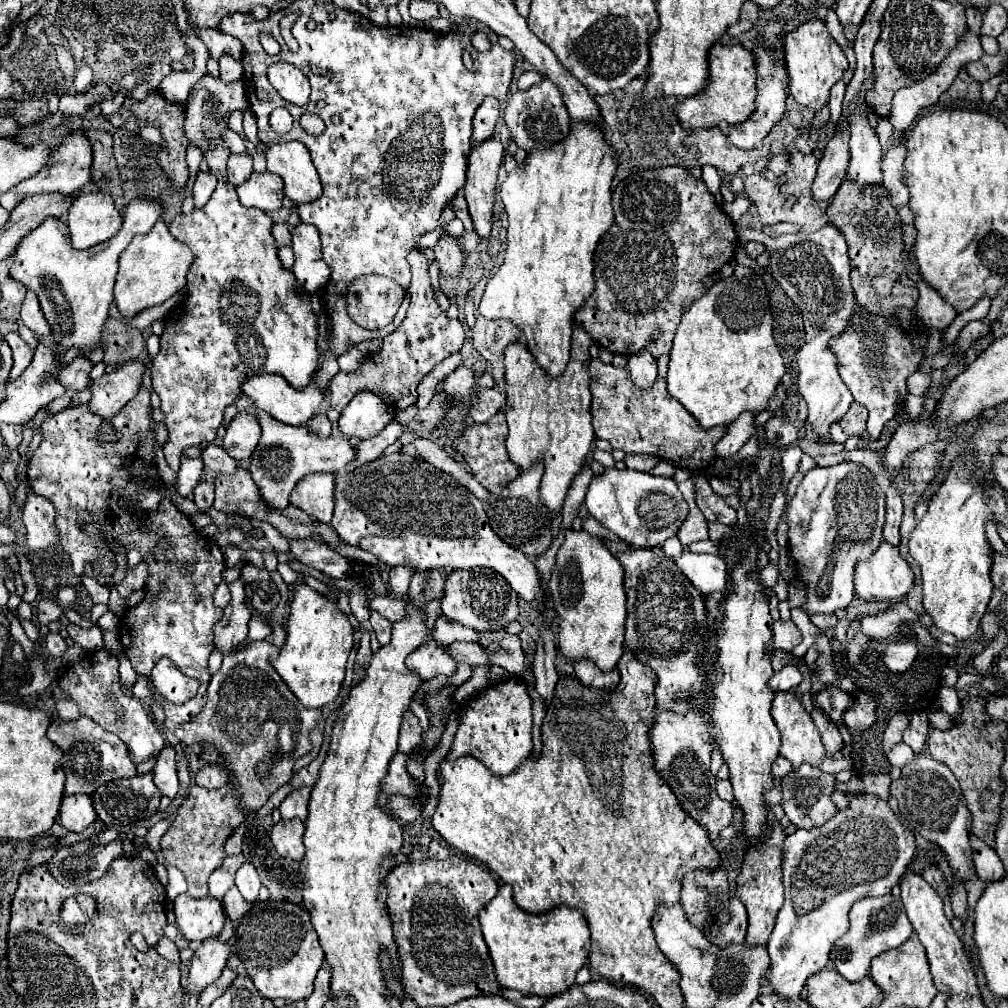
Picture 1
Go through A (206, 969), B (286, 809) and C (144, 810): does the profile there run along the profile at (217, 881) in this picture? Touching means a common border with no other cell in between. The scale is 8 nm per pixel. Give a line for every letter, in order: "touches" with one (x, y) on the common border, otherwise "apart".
A: apart
B: apart
C: apart

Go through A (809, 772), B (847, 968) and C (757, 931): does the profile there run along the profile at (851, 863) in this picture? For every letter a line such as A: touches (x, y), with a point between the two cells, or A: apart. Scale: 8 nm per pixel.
A: touches (821, 825)
B: touches (848, 921)
C: touches (783, 889)

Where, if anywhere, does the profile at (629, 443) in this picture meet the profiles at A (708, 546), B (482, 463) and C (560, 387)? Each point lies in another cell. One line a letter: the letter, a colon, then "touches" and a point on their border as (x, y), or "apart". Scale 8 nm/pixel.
A: apart
B: apart
C: touches (590, 400)

